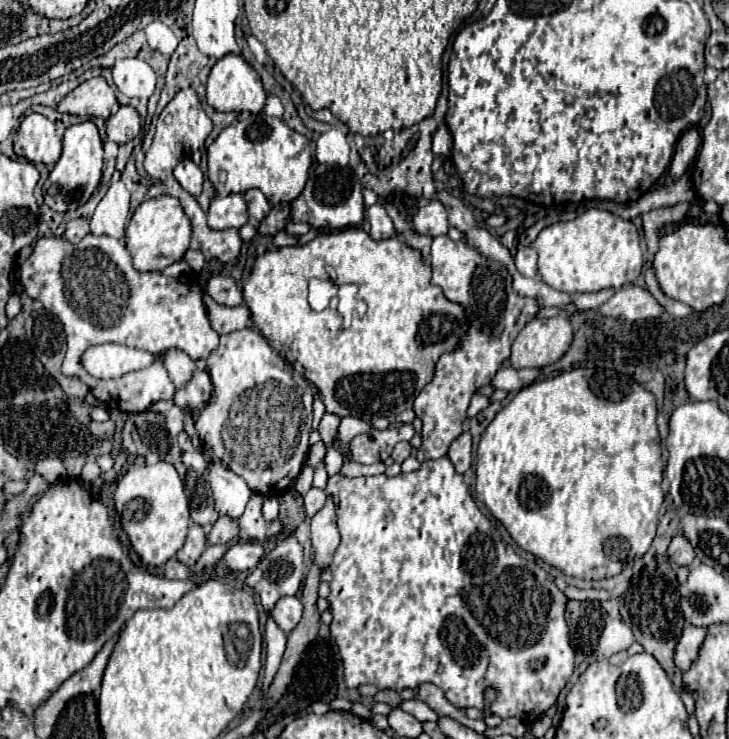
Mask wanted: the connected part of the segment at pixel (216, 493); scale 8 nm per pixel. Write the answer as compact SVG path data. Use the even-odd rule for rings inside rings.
M211 460L209 484L213 490L213 498L215 498L215 510L223 516L229 516L231 520L239 520L251 496L251 490L245 484L245 480L229 472L229 468L223 466L221 462Z

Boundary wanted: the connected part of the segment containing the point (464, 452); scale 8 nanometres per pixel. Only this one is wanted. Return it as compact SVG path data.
M465 430L457 440L453 440L449 454L447 454L459 474L465 474L471 468L473 456L471 456L471 434Z

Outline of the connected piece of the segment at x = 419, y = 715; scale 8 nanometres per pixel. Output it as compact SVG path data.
M409 700L409 702L403 702L401 708L405 712L409 712L419 720L420 722L431 721L438 722L439 716L434 710L431 710L427 704L423 702L415 702L415 700Z

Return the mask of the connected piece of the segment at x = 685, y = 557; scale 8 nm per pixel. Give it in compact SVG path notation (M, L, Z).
M677 534L677 536L671 540L667 554L669 554L671 562L677 564L677 566L691 566L691 564L695 562L695 552L693 552L691 544L689 544L681 534Z

